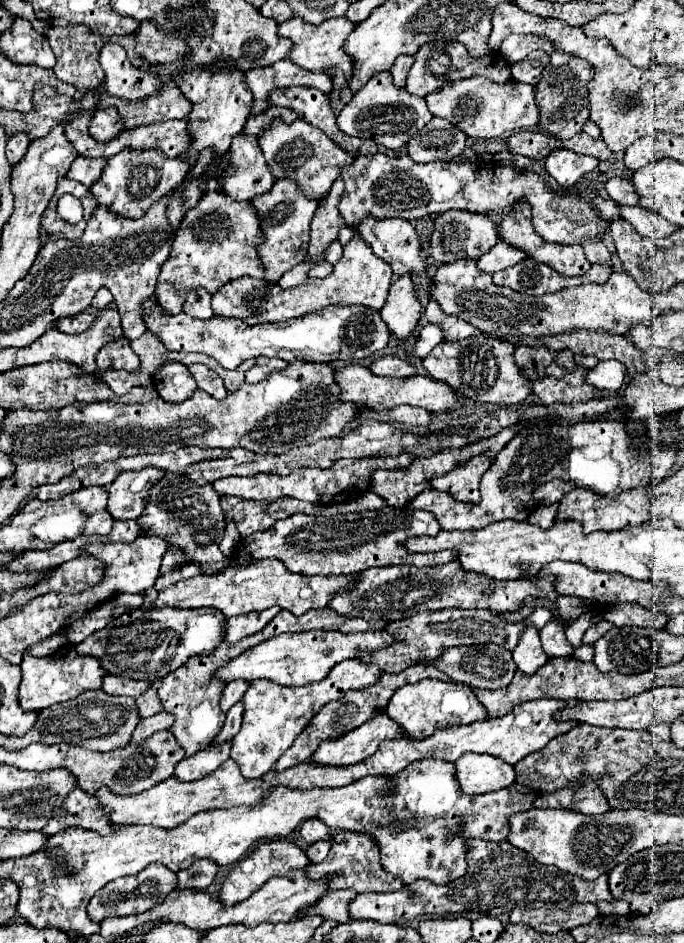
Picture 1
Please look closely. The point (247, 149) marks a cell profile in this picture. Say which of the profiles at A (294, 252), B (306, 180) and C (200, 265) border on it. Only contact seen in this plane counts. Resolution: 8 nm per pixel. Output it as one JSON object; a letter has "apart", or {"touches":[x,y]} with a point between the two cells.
{"A":{"touches":[263,192]},"B":{"touches":[264,158]},"C":{"touches":[230,197]}}

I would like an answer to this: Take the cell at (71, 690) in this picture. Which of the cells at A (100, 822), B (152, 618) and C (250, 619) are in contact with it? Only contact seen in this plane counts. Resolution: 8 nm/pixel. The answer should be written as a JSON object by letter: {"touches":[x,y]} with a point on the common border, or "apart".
{"A":"apart","B":{"touches":[91,655]},"C":"apart"}

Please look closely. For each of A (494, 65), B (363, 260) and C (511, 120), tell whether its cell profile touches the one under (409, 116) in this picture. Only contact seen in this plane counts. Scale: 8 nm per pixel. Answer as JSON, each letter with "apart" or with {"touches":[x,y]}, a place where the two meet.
{"A":{"touches":[413,93]},"B":"apart","C":{"touches":[428,107]}}

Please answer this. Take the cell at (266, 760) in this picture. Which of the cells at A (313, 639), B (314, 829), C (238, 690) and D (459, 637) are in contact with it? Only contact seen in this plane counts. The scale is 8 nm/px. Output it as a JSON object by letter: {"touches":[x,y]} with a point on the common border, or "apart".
{"A":{"touches":[306,683]},"B":"apart","C":{"touches":[245,692]},"D":{"touches":[369,664]}}

